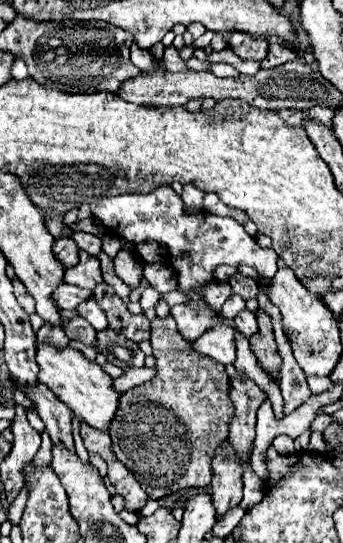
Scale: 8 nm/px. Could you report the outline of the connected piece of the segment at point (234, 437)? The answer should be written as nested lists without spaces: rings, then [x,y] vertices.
[[[242,371],[234,379],[230,379],[230,393],[234,405],[234,417],[228,427],[228,439],[240,455],[240,463],[246,463],[248,453],[254,445],[254,427],[256,427],[256,411],[268,399],[268,395],[250,381]]]

